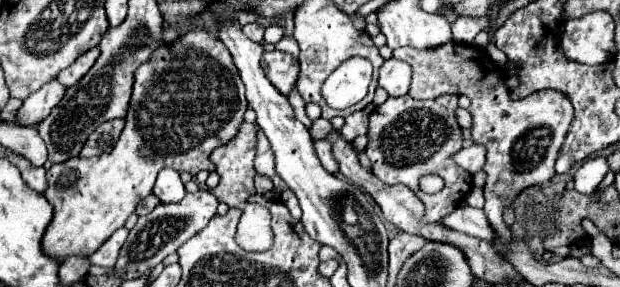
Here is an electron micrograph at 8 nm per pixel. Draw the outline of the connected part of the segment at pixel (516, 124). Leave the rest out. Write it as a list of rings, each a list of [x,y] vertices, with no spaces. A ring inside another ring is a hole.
[[[447,42],[435,46],[435,50],[415,50],[403,46],[393,50],[393,58],[411,64],[413,80],[409,94],[415,100],[437,98],[441,94],[461,94],[471,100],[471,136],[477,144],[487,148],[487,182],[485,190],[485,208],[491,226],[507,242],[511,238],[509,228],[503,224],[503,208],[509,206],[517,192],[527,186],[543,184],[555,176],[555,158],[565,142],[565,134],[573,120],[573,106],[569,98],[555,90],[541,90],[521,100],[513,100],[507,86],[507,72],[497,66],[485,50]]]

